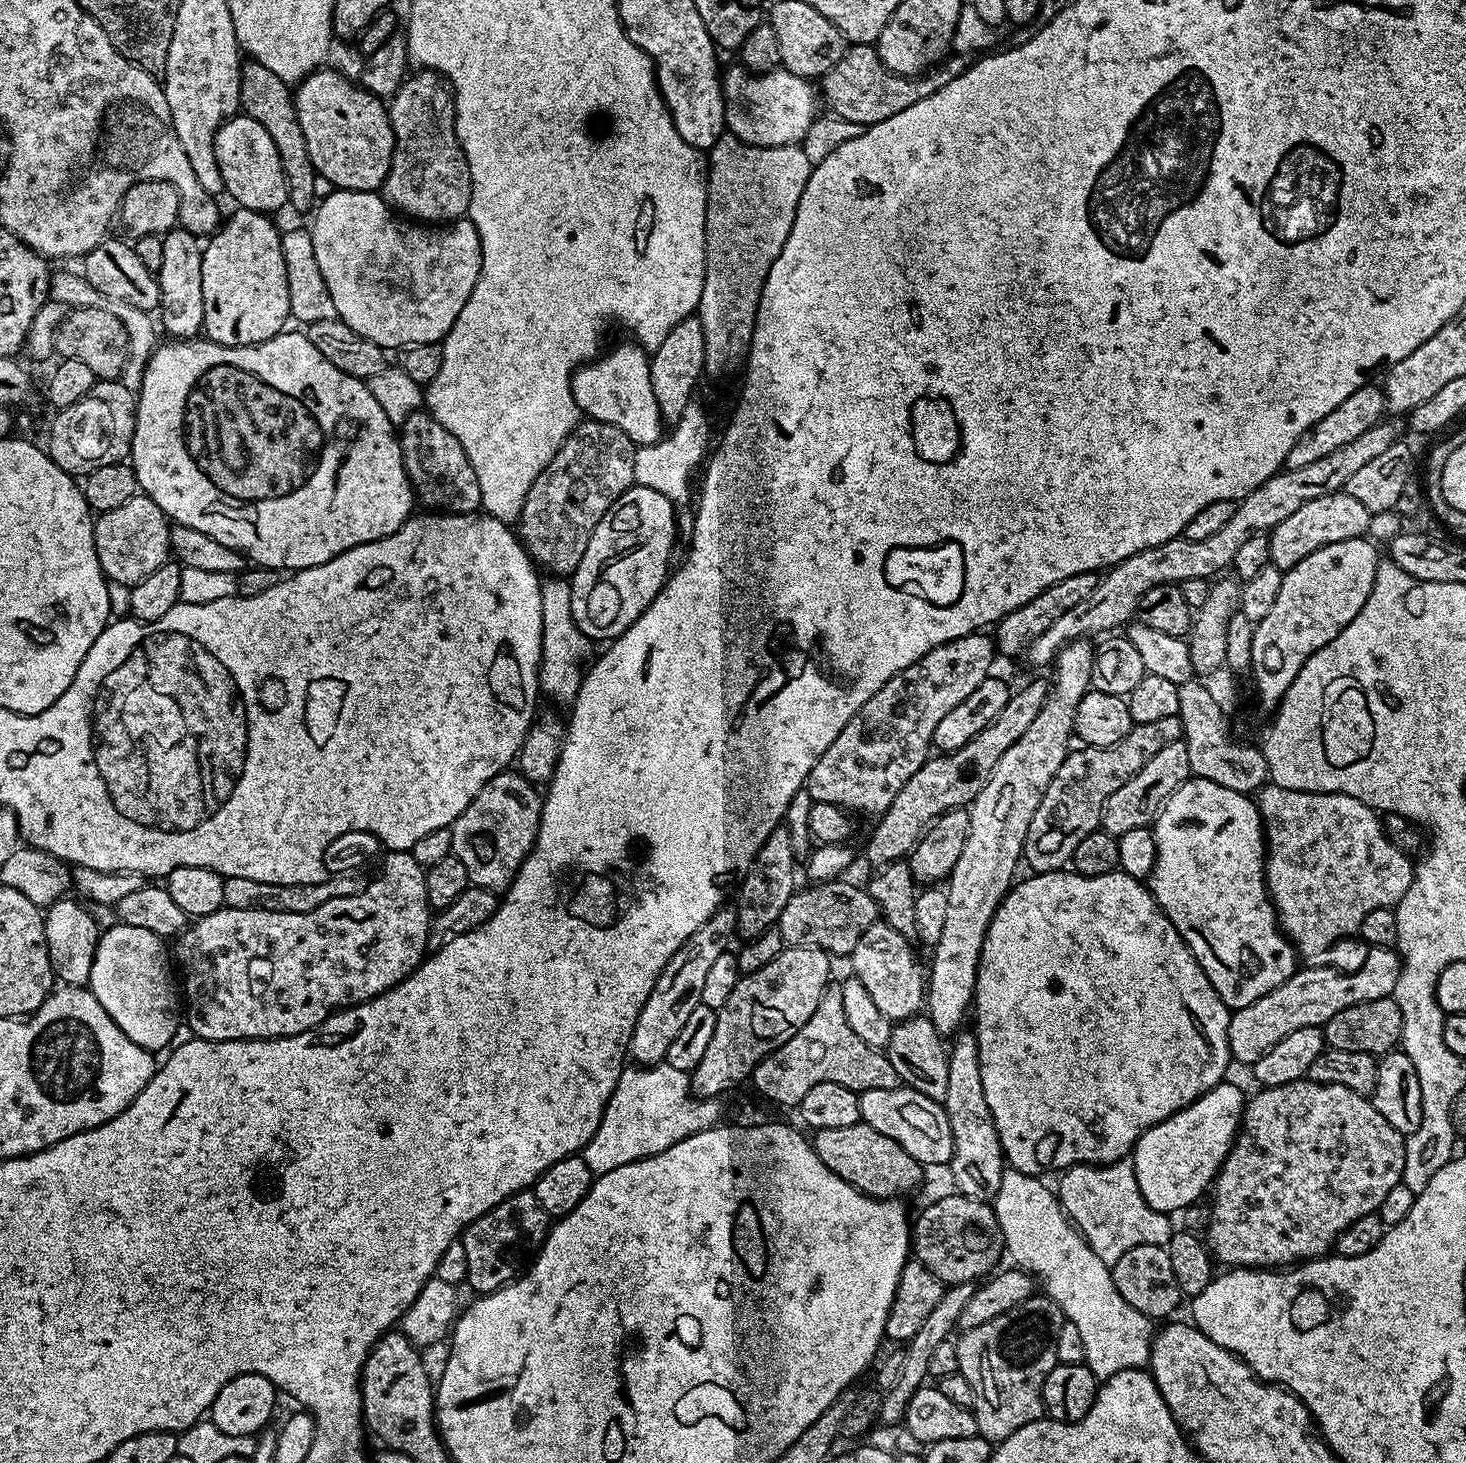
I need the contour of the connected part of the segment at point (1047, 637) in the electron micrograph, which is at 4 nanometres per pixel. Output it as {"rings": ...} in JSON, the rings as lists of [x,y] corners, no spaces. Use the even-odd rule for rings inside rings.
{"rings":[[[1399,419],[1381,420],[1379,424],[1370,426],[1366,434],[1354,438],[1354,442],[1333,450],[1327,458],[1322,458],[1310,466],[1298,466],[1298,470],[1284,468],[1275,472],[1273,476],[1266,478],[1266,482],[1262,482],[1262,486],[1258,486],[1237,503],[1230,522],[1226,522],[1222,530],[1210,534],[1210,538],[1167,540],[1126,558],[1120,564],[1113,564],[1103,573],[1090,598],[1066,610],[1062,618],[1055,620],[1039,638],[1034,638],[1034,642],[1030,642],[1026,659],[1036,668],[1047,669],[1055,661],[1060,649],[1065,648],[1070,642],[1095,637],[1095,632],[1108,634],[1113,630],[1123,629],[1137,615],[1140,599],[1142,594],[1146,594],[1146,590],[1154,590],[1154,586],[1163,584],[1180,585],[1190,578],[1208,580],[1219,577],[1223,573],[1220,572],[1223,568],[1231,569],[1234,554],[1238,554],[1238,549],[1249,538],[1271,533],[1272,529],[1278,526],[1278,522],[1286,522],[1286,518],[1290,518],[1294,510],[1306,506],[1306,502],[1314,502],[1314,498],[1322,498],[1322,494],[1334,494],[1343,490],[1346,482],[1350,482],[1350,477],[1361,466],[1368,465],[1372,459],[1378,458],[1378,454],[1390,450],[1390,446],[1401,439],[1400,424],[1396,420]]]}

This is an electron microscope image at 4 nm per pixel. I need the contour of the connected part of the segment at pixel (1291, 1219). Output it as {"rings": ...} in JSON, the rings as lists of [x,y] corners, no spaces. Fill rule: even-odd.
{"rings":[[[1307,1078],[1292,1080],[1286,1086],[1260,1088],[1257,1096],[1244,1105],[1242,1127],[1229,1150],[1224,1164],[1221,1165],[1210,1188],[1212,1204],[1210,1203],[1210,1219],[1206,1224],[1206,1243],[1213,1261],[1217,1265],[1233,1268],[1258,1268],[1261,1270],[1283,1270],[1295,1266],[1305,1260],[1319,1260],[1321,1256],[1329,1255],[1333,1251],[1336,1239],[1347,1230],[1351,1224],[1358,1222],[1358,1218],[1379,1213],[1386,1196],[1394,1186],[1398,1186],[1404,1179],[1404,1142],[1401,1136],[1382,1114],[1373,1106],[1371,1099],[1360,1096],[1354,1090],[1337,1084],[1319,1084]]]}

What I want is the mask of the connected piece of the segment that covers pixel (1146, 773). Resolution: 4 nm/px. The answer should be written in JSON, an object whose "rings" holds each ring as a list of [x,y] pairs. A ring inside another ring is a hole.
{"rings":[[[1183,739],[1170,742],[1170,746],[1162,746],[1130,782],[1122,782],[1114,794],[1104,803],[1104,814],[1102,817],[1103,831],[1109,832],[1111,836],[1121,836],[1126,834],[1126,830],[1138,830],[1147,828],[1156,819],[1162,805],[1168,801],[1170,794],[1179,784],[1189,779],[1192,767],[1190,766],[1190,754],[1186,754],[1186,746]]]}

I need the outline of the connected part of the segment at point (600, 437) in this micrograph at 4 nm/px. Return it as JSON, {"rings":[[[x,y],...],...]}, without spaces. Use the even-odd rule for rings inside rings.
{"rings":[[[584,418],[564,439],[554,458],[542,470],[542,474],[538,474],[526,494],[518,517],[518,535],[521,544],[528,549],[529,556],[539,567],[541,564],[548,574],[556,578],[568,578],[575,572],[578,562],[582,562],[582,554],[586,554],[586,546],[590,546],[590,534],[594,526],[602,522],[612,503],[627,488],[633,487],[636,449],[637,445],[633,444],[632,439],[618,426]]]}

